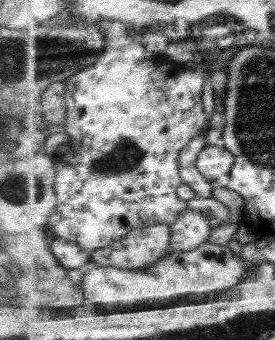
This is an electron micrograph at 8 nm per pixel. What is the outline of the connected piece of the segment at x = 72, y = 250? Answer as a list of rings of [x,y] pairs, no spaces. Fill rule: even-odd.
[[[53,236],[52,252],[59,263],[68,270],[85,270],[82,286],[91,305],[127,305],[133,306],[138,301],[158,301],[172,299],[180,295],[222,292],[237,287],[251,275],[257,266],[248,264],[244,257],[236,257],[227,247],[204,243],[194,251],[171,251],[166,259],[162,259],[155,267],[147,271],[131,271],[122,267],[93,267],[93,255],[85,251],[78,243]]]

